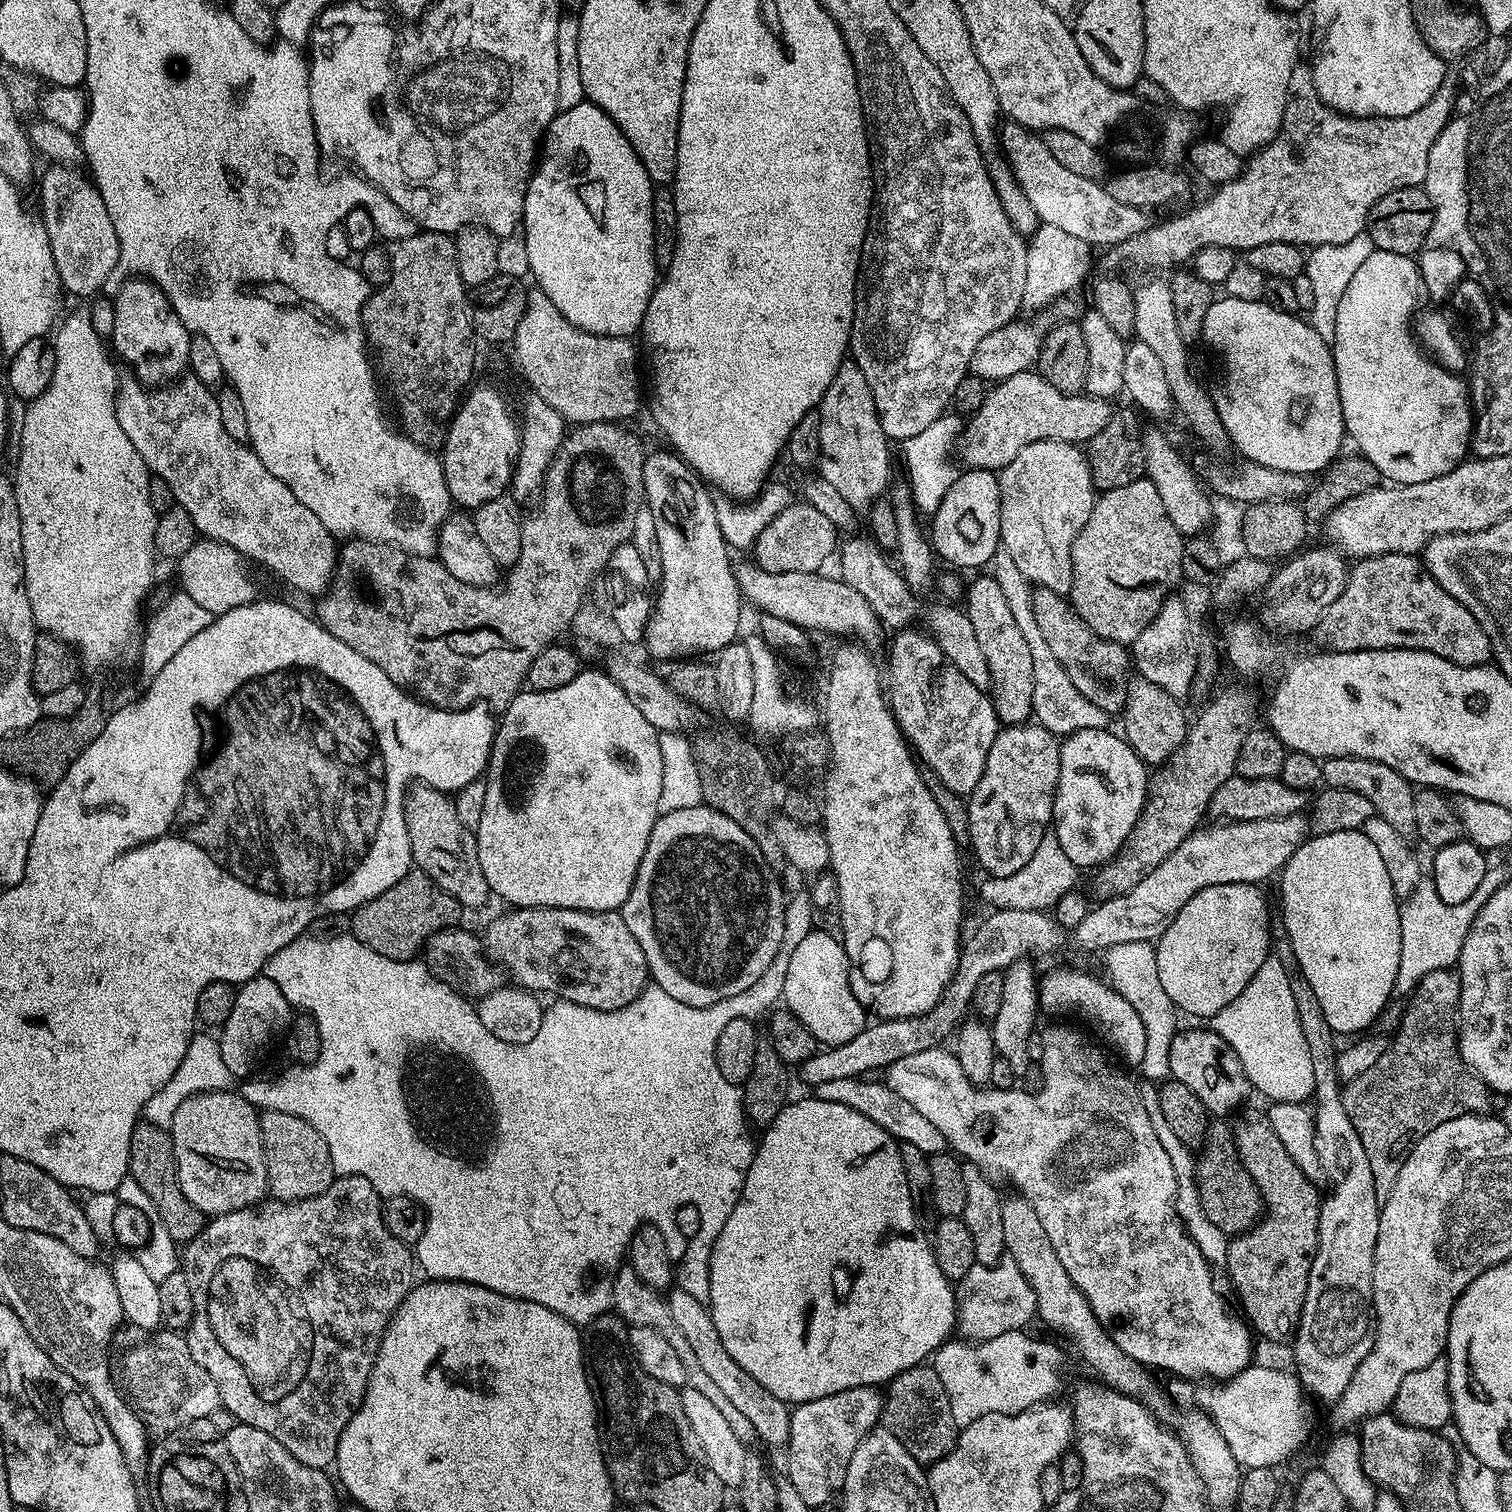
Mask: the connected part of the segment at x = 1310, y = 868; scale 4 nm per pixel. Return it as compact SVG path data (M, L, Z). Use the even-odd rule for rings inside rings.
M1363 830L1355 832L1335 832L1334 834L1322 834L1312 836L1304 841L1296 853L1289 858L1279 873L1280 880L1280 908L1284 911L1284 928L1292 949L1296 955L1296 966L1299 975L1310 982L1310 990L1314 990L1314 998L1318 998L1318 1006L1322 1006L1322 1014L1326 1022L1336 1034L1341 1032L1363 1033L1363 1028L1371 1029L1375 1025L1380 1013L1388 1007L1394 996L1394 978L1398 978L1398 954L1402 952L1402 930L1400 929L1400 905L1394 886L1390 882L1390 874L1386 874L1386 866L1382 862L1374 842L1366 838Z

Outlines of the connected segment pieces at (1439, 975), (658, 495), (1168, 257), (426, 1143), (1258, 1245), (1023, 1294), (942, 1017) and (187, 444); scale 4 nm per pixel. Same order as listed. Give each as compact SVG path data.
M1443 968L1442 970L1434 970L1430 974L1426 974L1421 978L1419 984L1416 985L1411 993L1410 999L1407 1001L1404 1017L1400 1023L1400 1027L1396 1029L1391 1037L1391 1044L1384 1054L1378 1059L1378 1062L1371 1066L1370 1070L1366 1070L1360 1077L1354 1078L1352 1081L1345 1083L1342 1088L1343 1099L1346 1114L1349 1115L1350 1122L1353 1123L1354 1130L1357 1131L1358 1138L1361 1139L1362 1146L1365 1147L1366 1157L1369 1158L1370 1171L1373 1174L1374 1190L1380 1198L1388 1196L1390 1190L1394 1186L1394 1182L1398 1178L1398 1170L1402 1170L1402 1162L1404 1157L1412 1151L1412 1146L1417 1144L1423 1136L1430 1134L1430 1130L1434 1130L1438 1126L1442 1126L1442 1122L1450 1122L1450 1118L1458 1118L1459 1116L1478 1116L1489 1111L1488 1096L1490 1097L1490 1089L1488 1085L1480 1081L1480 1077L1465 1064L1460 1057L1460 1045L1458 1043L1458 1012L1460 1006L1460 978L1452 968Z
M667 450L668 452L652 452L649 451L644 457L644 466L642 468L644 482L644 498L646 506L654 514L654 527L658 530L658 546L662 550L662 574L658 581L658 595L654 600L654 611L648 629L644 635L642 644L643 647L648 647L648 652L656 660L672 660L671 662L680 662L685 658L700 658L703 652L715 654L721 648L733 643L737 639L736 631L740 628L740 620L742 618L742 606L744 607L743 595L740 592L739 584L736 581L736 569L734 560L731 560L730 549L728 543L722 538L722 530L718 526L718 514L716 513L716 500L711 496L709 485L697 476L696 471L688 465L683 458L677 456L675 451Z
M1297 63L1296 72L1290 78L1288 104L1284 108L1284 121L1280 127L1279 134L1265 148L1261 148L1259 152L1254 152L1251 156L1247 157L1246 167L1241 171L1240 176L1230 182L1219 185L1213 191L1216 193L1205 204L1200 204L1197 208L1190 209L1189 212L1184 213L1182 216L1174 217L1173 220L1164 220L1161 224L1158 224L1158 222L1153 223L1150 228L1142 231L1142 233L1135 234L1134 237L1115 249L1116 260L1120 264L1128 264L1131 260L1137 260L1138 263L1145 264L1148 268L1170 268L1169 270L1172 270L1177 266L1187 265L1184 264L1187 260L1189 263L1199 252L1206 250L1210 246L1222 246L1223 248L1233 250L1247 250L1254 246L1266 246L1266 242L1286 242L1287 244L1297 246L1308 244L1307 247L1313 249L1318 246L1326 246L1327 244L1350 242L1350 238L1361 235L1365 231L1370 210L1383 196L1399 188L1414 188L1423 185L1426 178L1426 166L1430 158L1430 146L1434 146L1438 134L1448 125L1449 120L1453 118L1454 111L1452 110L1455 104L1458 104L1458 97L1452 93L1452 88L1448 85L1437 90L1434 98L1430 98L1426 102L1426 106L1415 111L1414 114L1406 114L1405 116L1343 116L1341 112L1335 112L1330 106L1326 106L1322 102L1322 98L1312 81L1311 63Z
M798 914L791 917L784 927L783 944L774 954L774 962L742 994L726 998L705 1008L686 1006L678 998L670 998L666 990L646 986L634 1002L618 1010L594 1010L590 1006L578 1006L560 998L557 1004L548 1004L544 1010L542 1027L530 1042L511 1044L494 1038L478 1018L475 1007L428 971L428 965L419 959L395 960L386 958L370 946L358 942L349 934L338 938L316 940L307 934L290 942L274 958L268 960L263 975L278 982L278 990L286 994L293 1009L303 1010L313 1016L322 1038L320 1056L313 1064L292 1066L281 1080L272 1080L260 1088L260 1097L255 1097L257 1109L270 1112L285 1112L307 1118L314 1124L318 1134L326 1138L326 1146L332 1149L332 1171L337 1177L361 1176L374 1186L381 1197L409 1196L424 1210L425 1222L422 1238L414 1245L414 1260L425 1272L425 1277L434 1280L465 1280L478 1286L486 1286L498 1294L518 1298L526 1302L538 1302L546 1310L562 1314L571 1324L587 1326L612 1308L612 1280L622 1267L628 1251L628 1243L644 1224L668 1228L676 1221L676 1211L681 1204L700 1204L700 1196L708 1196L706 1216L715 1222L723 1222L733 1204L742 1194L746 1174L750 1170L754 1140L748 1137L750 1121L744 1114L744 1094L737 1085L722 1078L716 1061L718 1034L722 1034L726 1022L733 1018L752 1020L771 1013L781 1003L786 986L786 970L790 970L790 954L798 946L803 935L804 923Z
M1263 1115L1238 1121L1234 1135L1240 1161L1250 1178L1254 1178L1266 1211L1255 1227L1229 1239L1226 1269L1240 1295L1251 1331L1268 1340L1284 1340L1287 1336L1289 1339L1300 1323L1310 1266L1316 1256L1322 1200L1319 1195L1316 1197L1317 1185L1286 1154L1286 1146L1278 1142L1278 1134L1274 1134Z
M1010 1258L998 1264L974 1263L955 1285L955 1290L958 1332L968 1342L989 1340L998 1338L998 1334L1027 1329L1027 1324L1036 1316L1034 1290Z
M1002 908L990 914L969 940L967 937L963 943L955 978L944 989L933 1010L908 1019L875 1021L876 1024L866 1026L850 1042L817 1051L799 1065L801 1080L815 1088L822 1082L839 1078L863 1077L871 1073L868 1072L870 1070L887 1069L899 1058L941 1045L967 1019L968 1008L971 1009L975 993L990 973L1005 971L1016 960L1027 957L1028 952L1052 952L1062 947L1068 936L1068 930L1045 912Z
M191 374L155 390L149 390L135 378L127 379L121 379L116 390L118 422L122 422L126 438L134 442L134 450L138 450L148 463L149 473L166 478L170 490L174 490L177 505L190 514L190 522L194 522L197 533L238 550L253 565L262 564L277 572L290 587L300 592L323 593L336 573L337 537L326 530L326 526L322 526L317 516L306 510L298 498L294 498L294 490L290 490L286 482L274 478L274 474L262 466L262 458L258 458L248 444L226 434L216 392Z

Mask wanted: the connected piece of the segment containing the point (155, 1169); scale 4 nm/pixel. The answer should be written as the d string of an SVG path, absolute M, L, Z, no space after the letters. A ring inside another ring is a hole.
M141 1122L136 1125L134 1134L130 1138L130 1158L128 1159L130 1180L144 1191L144 1196L156 1207L155 1219L170 1234L170 1238L177 1242L193 1240L203 1230L206 1217L199 1212L182 1194L176 1177L176 1163L172 1149L171 1135L163 1128Z

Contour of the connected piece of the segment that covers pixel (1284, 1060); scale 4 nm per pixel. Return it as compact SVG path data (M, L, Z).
M1270 954L1262 966L1258 966L1258 974L1250 978L1246 990L1230 1002L1218 1014L1210 1018L1211 1031L1217 1032L1220 1037L1238 1054L1238 1058L1244 1067L1244 1073L1248 1075L1248 1083L1265 1096L1265 1101L1281 1104L1303 1104L1313 1095L1315 1086L1314 1066L1310 1058L1310 1050L1307 1049L1306 1040L1302 1034L1302 1028L1298 1020L1298 1006L1294 1002L1294 990L1292 989L1292 976L1282 966L1280 959L1275 954Z

